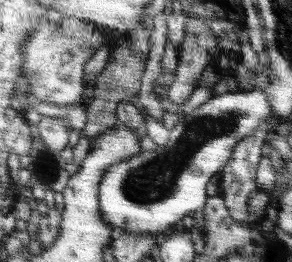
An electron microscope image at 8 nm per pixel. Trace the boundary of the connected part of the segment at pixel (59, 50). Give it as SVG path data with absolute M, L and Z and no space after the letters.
M68 16L59 24L42 21L22 45L22 79L25 79L22 85L23 93L32 93L41 103L49 105L62 106L84 102L89 91L83 83L84 65L99 47L106 45L108 43L102 28L92 20Z

